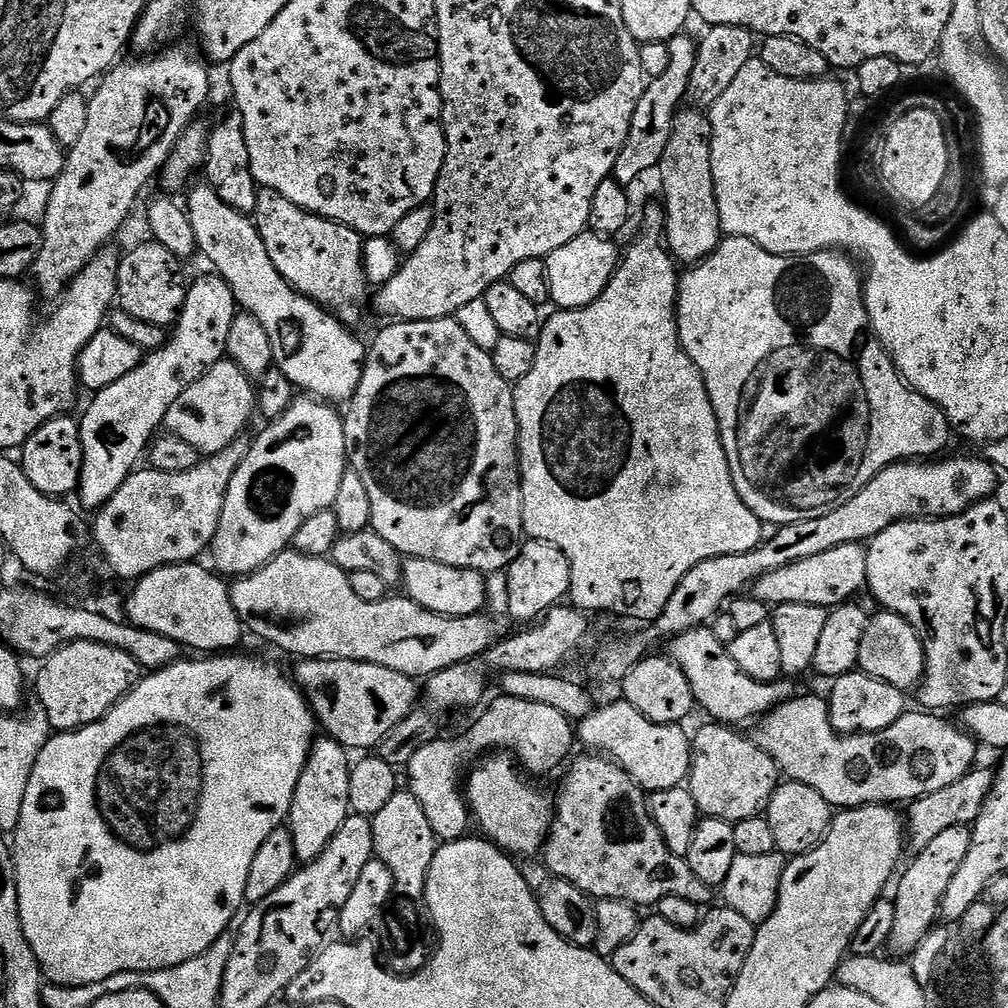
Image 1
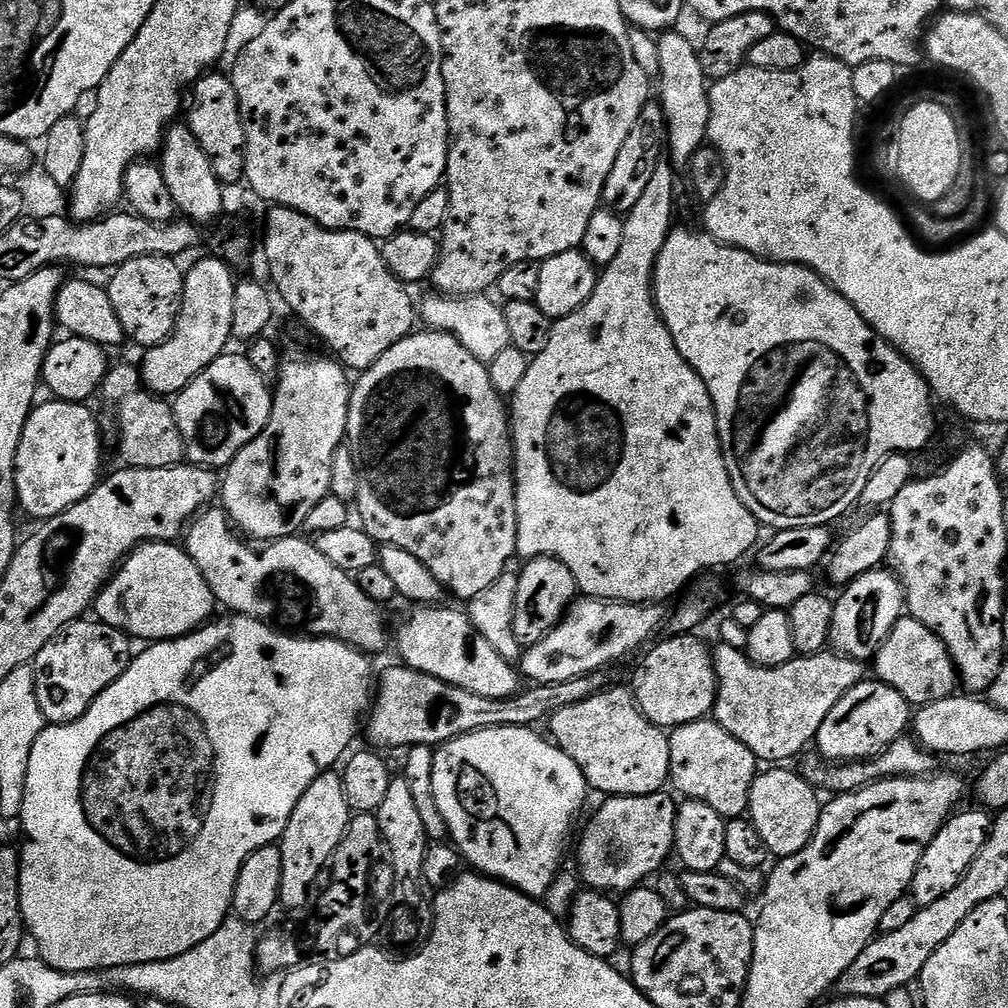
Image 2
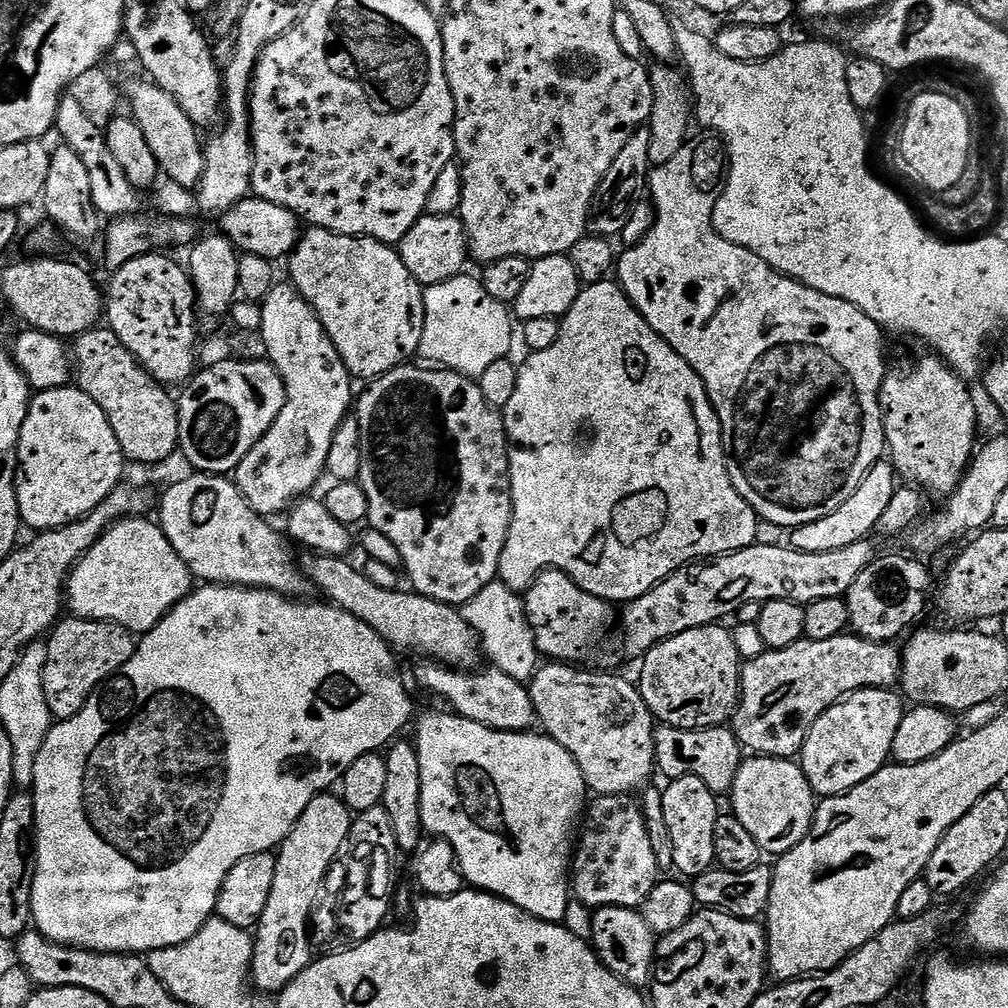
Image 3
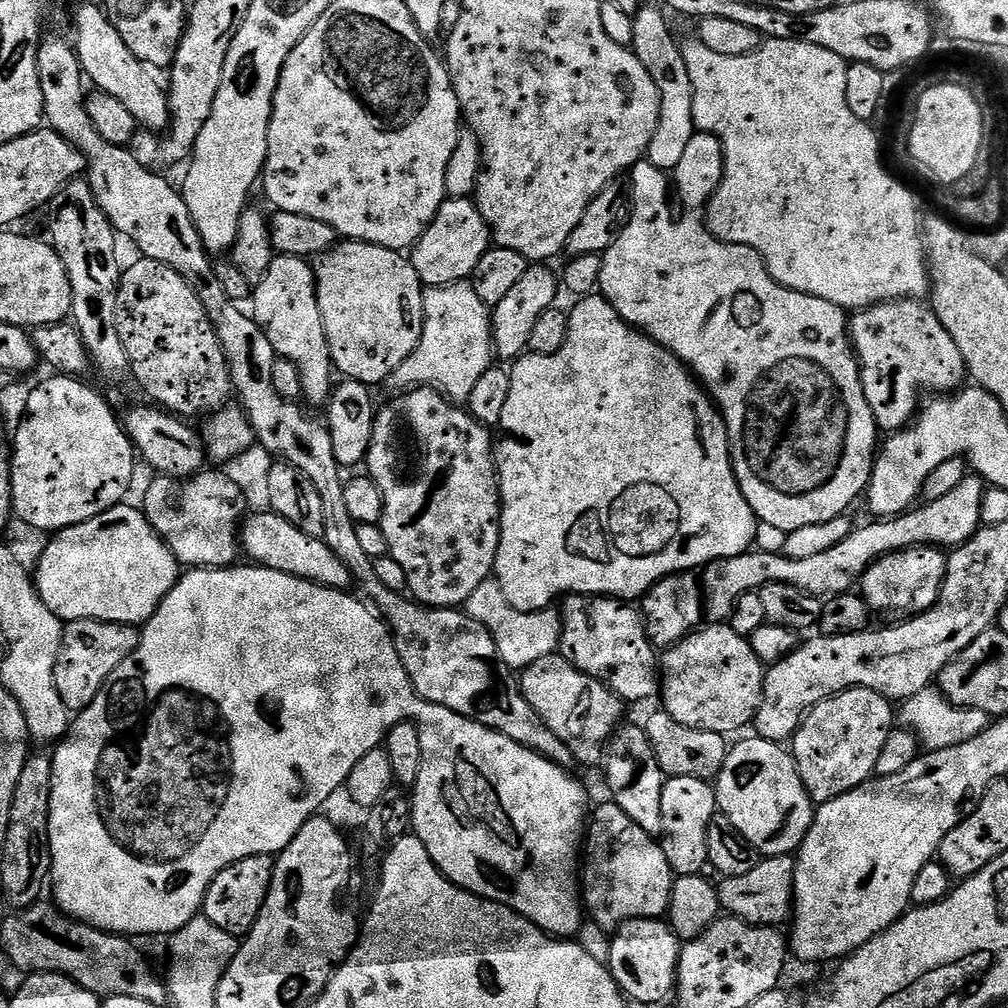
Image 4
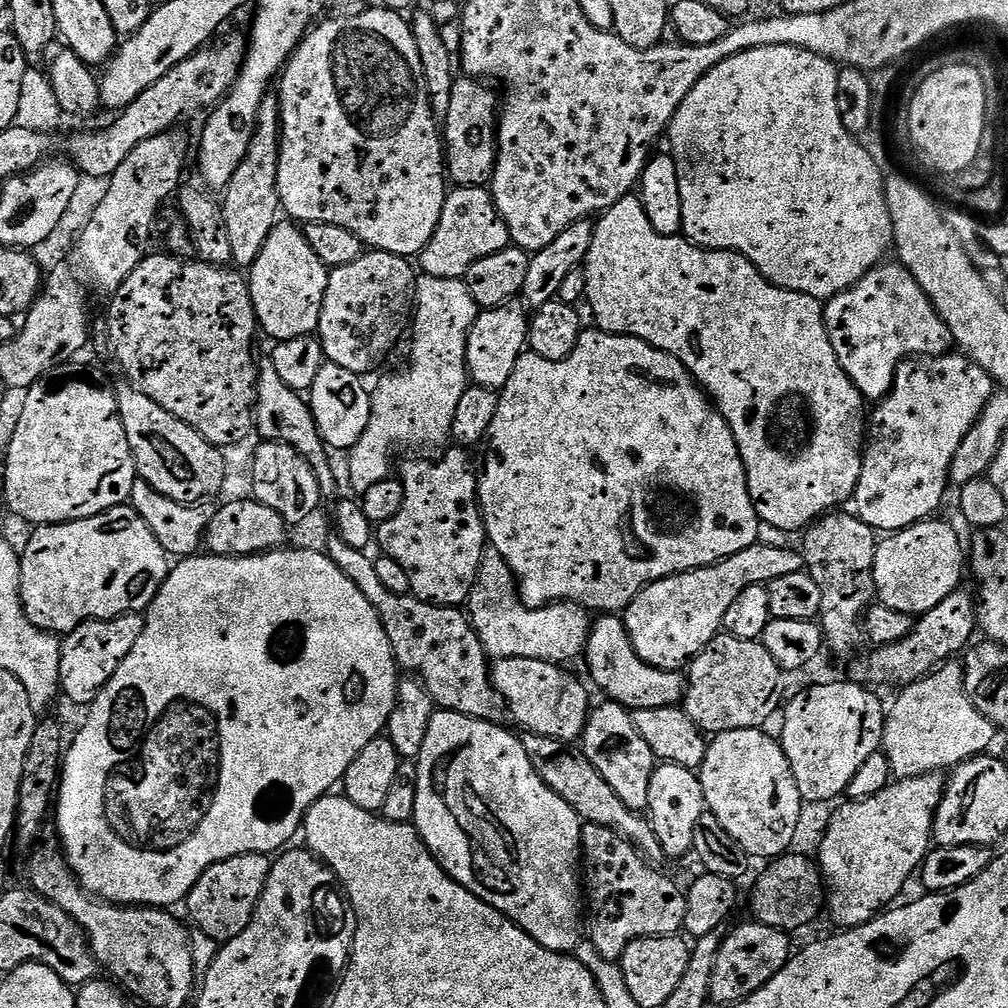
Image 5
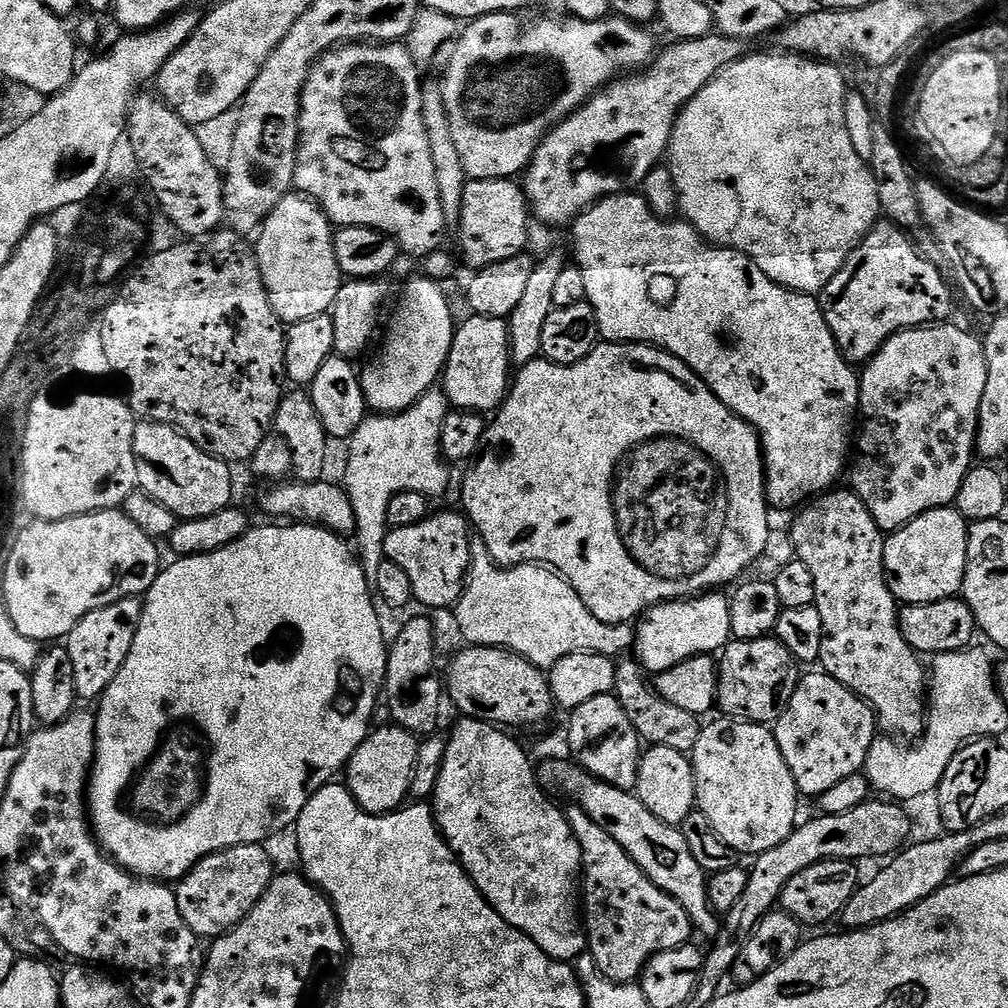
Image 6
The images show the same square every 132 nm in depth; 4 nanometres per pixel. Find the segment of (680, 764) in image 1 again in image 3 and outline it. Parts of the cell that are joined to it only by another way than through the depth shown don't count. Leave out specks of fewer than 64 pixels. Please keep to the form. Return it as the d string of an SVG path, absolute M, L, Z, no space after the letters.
M548 662L537 667L536 672L532 675L530 681L530 691L532 694L532 705L536 711L536 719L539 727L547 735L551 736L554 742L558 742L558 746L562 746L566 751L572 755L574 762L578 762L578 770L582 770L582 778L586 778L588 783L589 793L596 796L622 796L625 794L635 793L635 788L643 789L649 783L652 772L654 776L654 769L656 768L656 739L654 733L654 721L650 710L646 706L646 702L640 696L639 687L635 683L632 684L628 680L623 680L620 676L607 676L604 672L579 672L579 667L573 666L568 662Z

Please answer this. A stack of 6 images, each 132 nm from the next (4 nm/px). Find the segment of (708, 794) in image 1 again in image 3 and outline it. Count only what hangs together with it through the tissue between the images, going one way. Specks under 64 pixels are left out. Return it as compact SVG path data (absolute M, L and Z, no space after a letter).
M731 727L695 728L682 730L681 728L655 729L656 739L656 768L669 781L677 780L683 776L702 778L706 786L717 794L728 794L732 791L732 783L740 769L742 759L742 745L732 733Z

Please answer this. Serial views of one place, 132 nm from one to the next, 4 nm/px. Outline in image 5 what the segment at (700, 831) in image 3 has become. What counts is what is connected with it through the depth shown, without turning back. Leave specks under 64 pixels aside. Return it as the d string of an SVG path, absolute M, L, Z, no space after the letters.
M657 763L654 774L650 778L650 798L646 815L664 850L665 857L684 856L692 852L694 830L698 826L698 818L702 818L705 810L700 777L693 769L677 764Z

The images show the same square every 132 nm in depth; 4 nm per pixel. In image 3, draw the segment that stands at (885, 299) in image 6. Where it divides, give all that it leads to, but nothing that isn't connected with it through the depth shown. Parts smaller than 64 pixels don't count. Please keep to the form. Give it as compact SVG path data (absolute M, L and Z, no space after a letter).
M920 356L905 368L893 367L880 386L880 421L884 427L884 447L901 481L923 490L929 497L947 498L955 492L978 448L976 404L965 379L953 372L939 356Z

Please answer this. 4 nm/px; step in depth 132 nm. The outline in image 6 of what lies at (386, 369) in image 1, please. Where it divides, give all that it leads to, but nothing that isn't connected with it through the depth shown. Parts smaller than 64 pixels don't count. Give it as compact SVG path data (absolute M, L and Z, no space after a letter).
M433 511L414 526L391 529L384 539L384 558L394 562L394 566L410 577L412 598L417 605L451 609L464 592L472 562L470 546L473 533L467 519L459 511L456 512Z

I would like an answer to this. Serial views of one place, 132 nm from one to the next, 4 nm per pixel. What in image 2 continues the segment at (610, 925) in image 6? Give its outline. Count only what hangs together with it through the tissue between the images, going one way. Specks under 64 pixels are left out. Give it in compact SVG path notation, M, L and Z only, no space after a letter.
M661 790L641 796L609 796L596 816L589 818L580 836L580 849L576 852L576 860L580 863L579 879L589 889L605 894L623 894L630 887L628 876L632 882L644 882L667 865L664 863L668 856L670 860L676 847L674 826L678 804L666 793Z

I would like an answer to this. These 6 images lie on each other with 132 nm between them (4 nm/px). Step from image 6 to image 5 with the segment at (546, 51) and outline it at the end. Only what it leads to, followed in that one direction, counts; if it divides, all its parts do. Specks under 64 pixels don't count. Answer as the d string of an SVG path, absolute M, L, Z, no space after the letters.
M460 78L450 94L450 110L442 118L442 139L446 145L446 172L453 185L484 186L492 179L496 169L498 113L502 108L495 90L479 79Z

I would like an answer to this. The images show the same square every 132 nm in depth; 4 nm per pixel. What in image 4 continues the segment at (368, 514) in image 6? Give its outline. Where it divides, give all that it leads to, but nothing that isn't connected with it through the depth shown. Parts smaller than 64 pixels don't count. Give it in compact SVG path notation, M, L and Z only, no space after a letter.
M471 283L447 284L437 288L425 287L422 338L418 342L414 354L410 354L410 358L406 358L406 362L402 362L402 366L398 366L398 370L394 370L390 380L391 383L396 383L400 390L411 390L417 386L435 388L453 402L466 402L470 398L470 390L474 390L478 378L482 378L482 374L486 374L486 370L493 367L493 364L494 349L492 347L490 308L489 305L482 302L482 298L478 298L478 294L474 294Z

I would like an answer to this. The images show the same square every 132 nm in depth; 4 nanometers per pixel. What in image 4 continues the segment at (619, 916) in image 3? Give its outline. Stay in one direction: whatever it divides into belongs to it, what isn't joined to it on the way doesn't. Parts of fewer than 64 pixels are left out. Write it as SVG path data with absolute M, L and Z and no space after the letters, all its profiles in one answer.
M663 919L627 920L615 929L611 941L606 967L629 1001L660 1004L667 996L669 999L673 995L682 944Z

